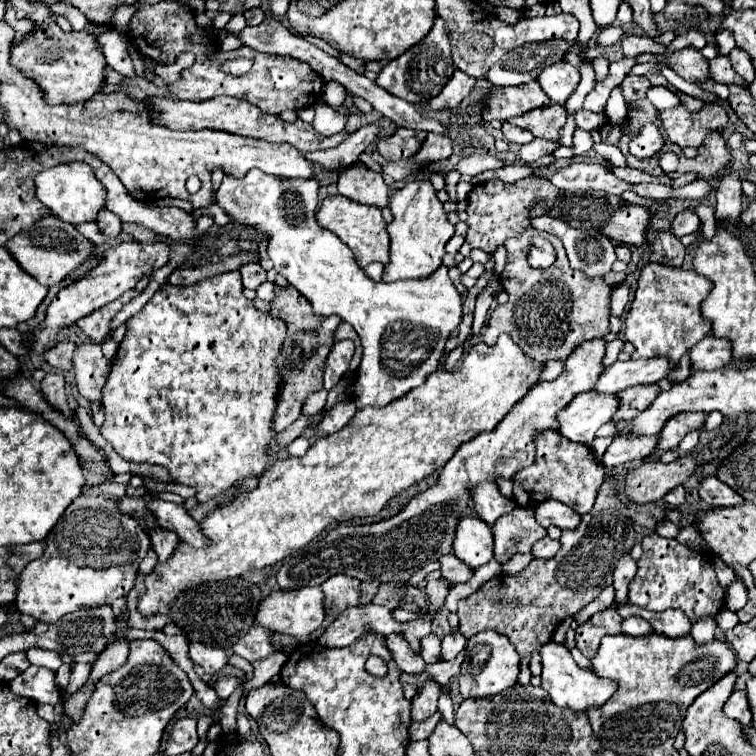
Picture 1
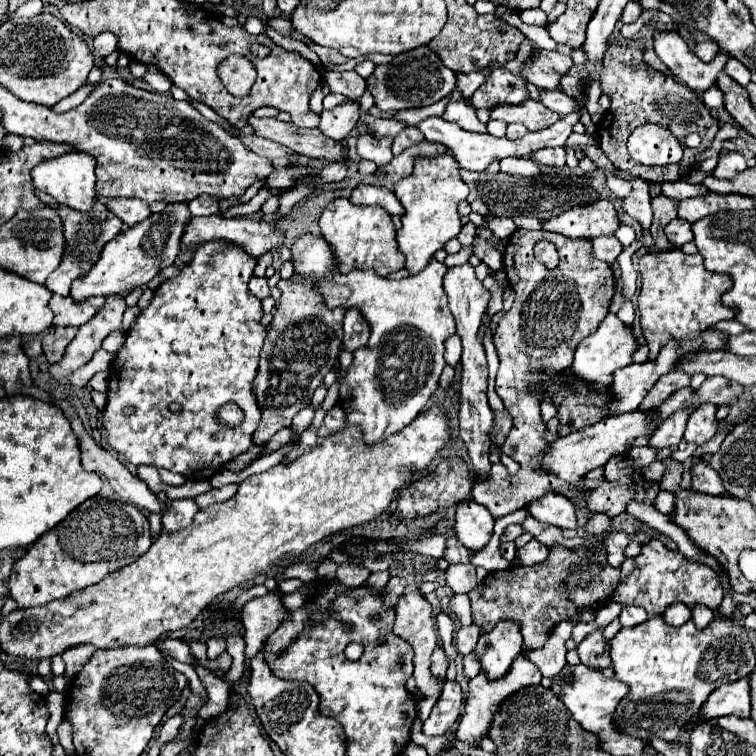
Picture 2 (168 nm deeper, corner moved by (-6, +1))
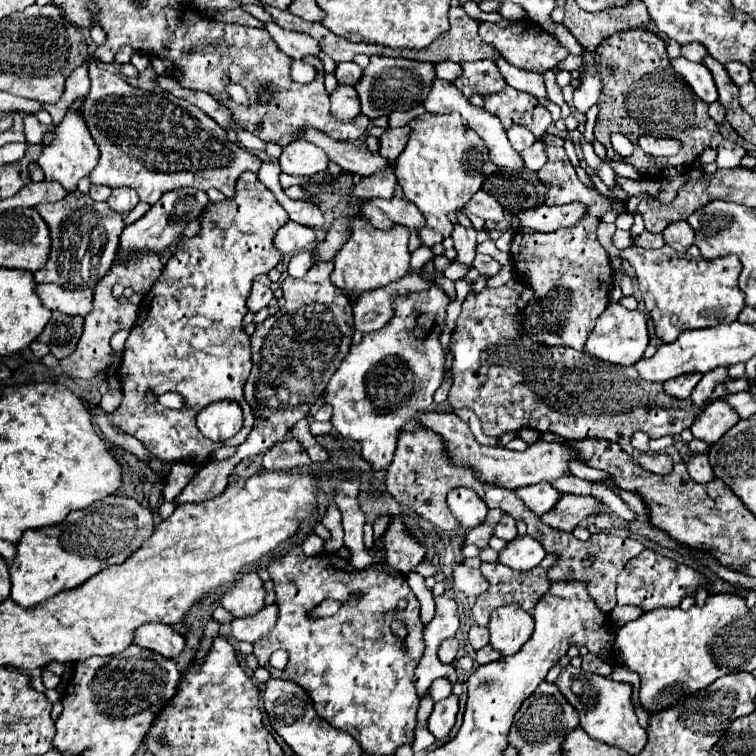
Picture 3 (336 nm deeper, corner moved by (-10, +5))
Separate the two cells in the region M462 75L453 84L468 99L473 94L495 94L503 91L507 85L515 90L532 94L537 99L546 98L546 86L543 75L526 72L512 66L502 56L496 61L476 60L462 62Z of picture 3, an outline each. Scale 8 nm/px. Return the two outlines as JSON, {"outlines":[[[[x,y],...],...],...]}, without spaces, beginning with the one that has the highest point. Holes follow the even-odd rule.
{"outlines":[[[[502,56],[496,59],[495,65],[499,67],[500,74],[503,75],[504,81],[511,88],[532,94],[537,99],[546,98],[546,86],[543,75],[516,68]]],[[[476,60],[472,62],[462,62],[462,75],[456,78],[453,84],[468,99],[473,94],[495,94],[503,91],[508,85],[500,74],[499,67],[492,60]]]]}

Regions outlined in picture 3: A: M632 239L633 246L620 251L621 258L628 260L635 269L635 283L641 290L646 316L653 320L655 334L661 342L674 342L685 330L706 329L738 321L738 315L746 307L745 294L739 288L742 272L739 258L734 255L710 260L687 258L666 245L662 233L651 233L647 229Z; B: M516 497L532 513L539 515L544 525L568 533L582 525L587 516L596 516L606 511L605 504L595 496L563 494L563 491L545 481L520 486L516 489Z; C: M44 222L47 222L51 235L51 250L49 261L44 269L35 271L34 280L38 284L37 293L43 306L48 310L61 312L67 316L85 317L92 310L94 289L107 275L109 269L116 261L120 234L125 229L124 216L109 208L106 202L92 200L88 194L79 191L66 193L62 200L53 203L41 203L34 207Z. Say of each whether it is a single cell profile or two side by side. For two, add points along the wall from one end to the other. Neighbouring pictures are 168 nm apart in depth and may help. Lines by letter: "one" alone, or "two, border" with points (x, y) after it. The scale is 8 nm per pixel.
A: two, border (666, 245), (658, 248), (633, 246)
B: two, border (563, 494), (551, 509), (539, 516)
C: two, border (38, 285), (40, 283), (55, 283), (62, 288), (71, 290), (86, 287), (93, 289)

